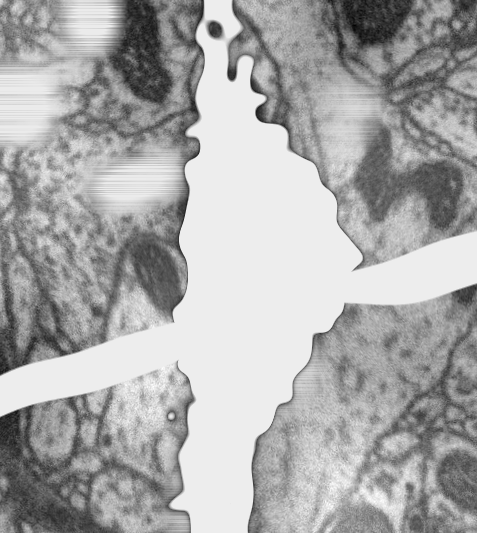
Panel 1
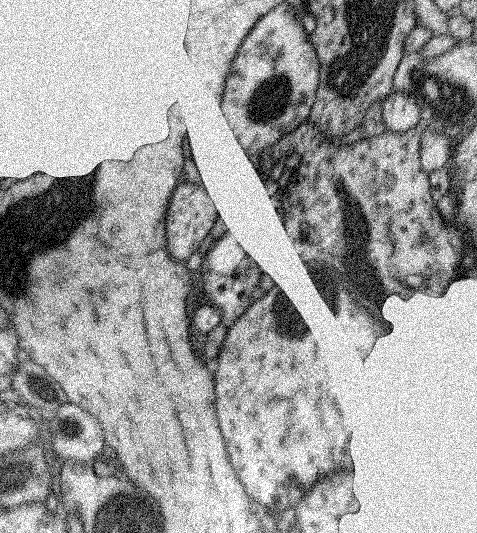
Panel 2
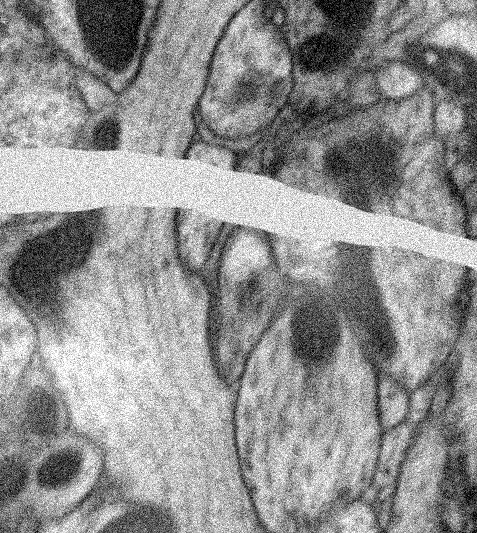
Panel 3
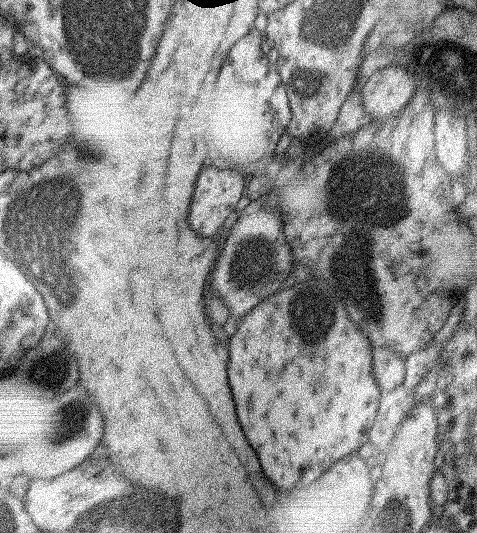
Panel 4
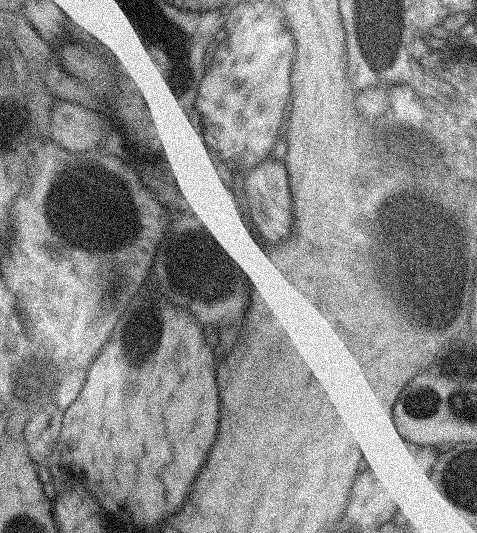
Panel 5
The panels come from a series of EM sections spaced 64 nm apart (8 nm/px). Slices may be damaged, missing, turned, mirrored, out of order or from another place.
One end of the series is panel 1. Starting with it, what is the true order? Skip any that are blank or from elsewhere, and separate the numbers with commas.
1, 2, 3, 4, 5

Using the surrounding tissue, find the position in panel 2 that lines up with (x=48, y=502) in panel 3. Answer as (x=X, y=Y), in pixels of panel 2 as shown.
(x=66, y=453)

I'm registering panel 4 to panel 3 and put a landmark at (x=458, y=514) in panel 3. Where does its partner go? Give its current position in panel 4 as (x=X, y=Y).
(x=441, y=481)

